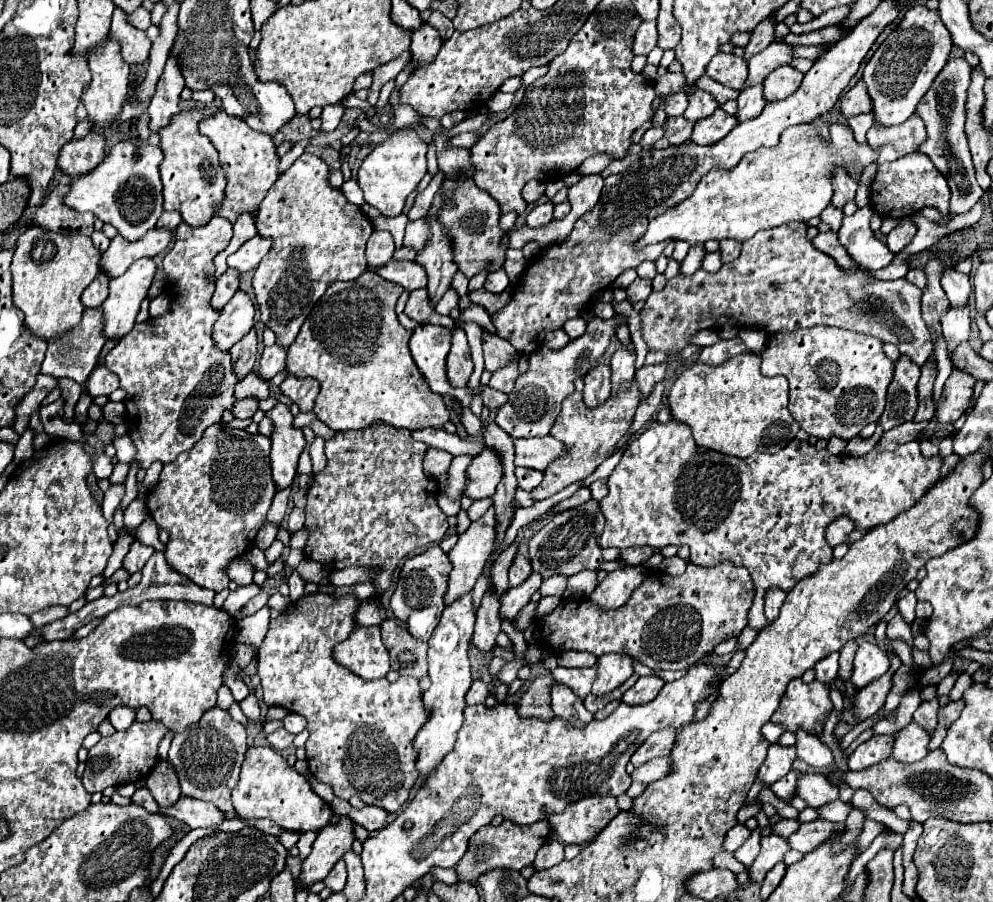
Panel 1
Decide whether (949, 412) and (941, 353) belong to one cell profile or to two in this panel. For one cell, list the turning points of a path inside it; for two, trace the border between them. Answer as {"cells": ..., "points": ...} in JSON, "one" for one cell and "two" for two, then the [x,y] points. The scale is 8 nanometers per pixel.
{"cells":"two","points":[[936,409],[937,405],[939,405],[939,399],[943,395],[943,385],[951,376],[954,368]]}

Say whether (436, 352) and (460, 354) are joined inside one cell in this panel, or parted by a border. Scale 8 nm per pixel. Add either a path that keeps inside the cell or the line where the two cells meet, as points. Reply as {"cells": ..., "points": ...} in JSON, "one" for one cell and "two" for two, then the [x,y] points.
{"cells":"two","points":[[451,329],[451,346],[446,358],[447,377],[449,383],[451,383],[451,385],[455,388],[468,387]]}

